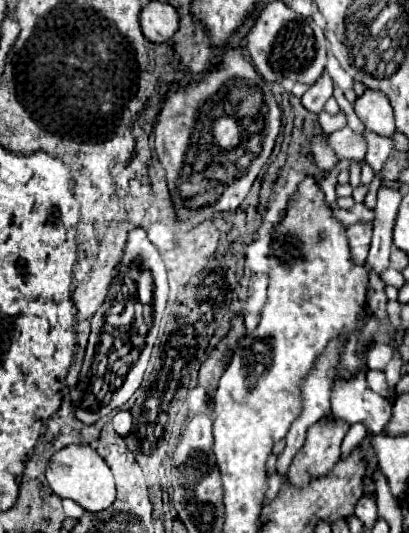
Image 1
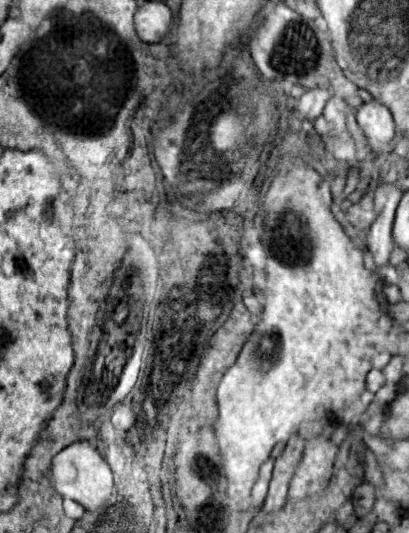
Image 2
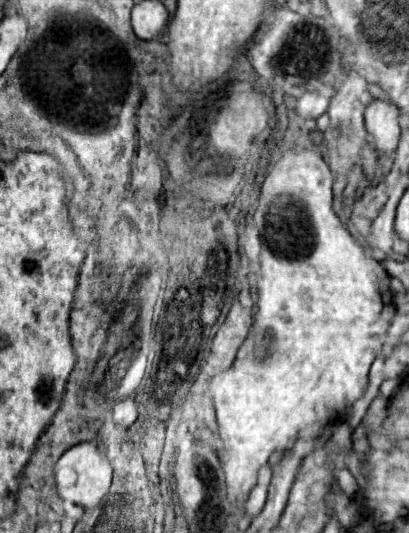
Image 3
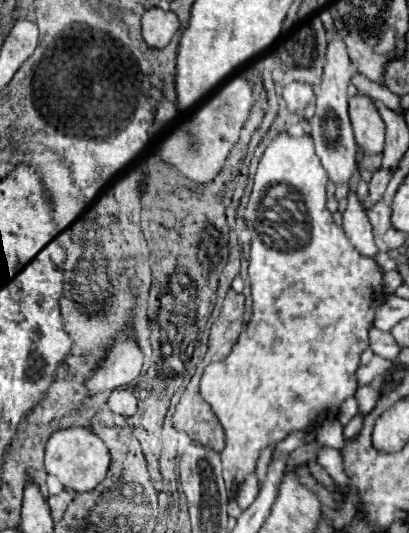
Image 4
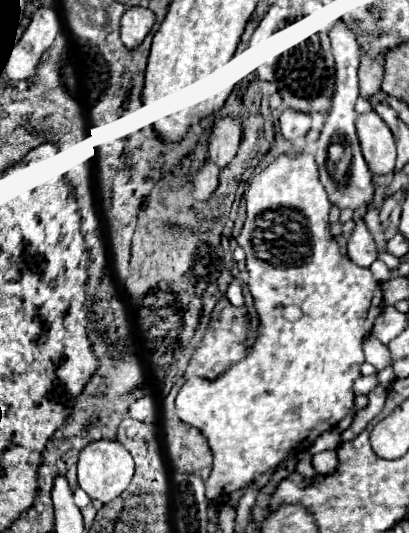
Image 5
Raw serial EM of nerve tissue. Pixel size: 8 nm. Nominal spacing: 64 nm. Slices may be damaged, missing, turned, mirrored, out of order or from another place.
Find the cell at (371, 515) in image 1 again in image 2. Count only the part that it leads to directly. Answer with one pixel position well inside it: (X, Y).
(366, 496)

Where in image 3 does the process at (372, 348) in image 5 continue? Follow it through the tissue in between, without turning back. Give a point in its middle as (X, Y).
(408, 354)

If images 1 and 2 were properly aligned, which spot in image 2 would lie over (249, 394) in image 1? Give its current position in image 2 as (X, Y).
(254, 391)

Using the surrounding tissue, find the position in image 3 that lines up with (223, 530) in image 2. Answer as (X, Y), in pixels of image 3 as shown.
(220, 532)

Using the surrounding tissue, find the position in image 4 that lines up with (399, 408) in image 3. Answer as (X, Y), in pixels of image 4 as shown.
(390, 405)

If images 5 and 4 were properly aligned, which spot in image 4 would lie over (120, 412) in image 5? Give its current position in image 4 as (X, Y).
(97, 397)

